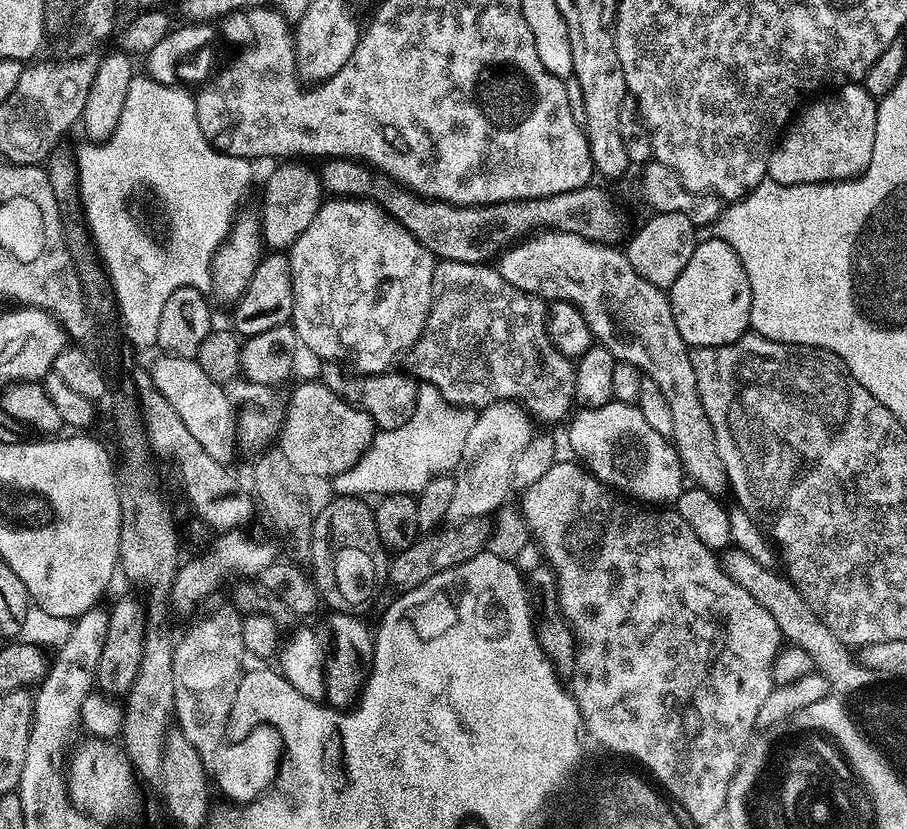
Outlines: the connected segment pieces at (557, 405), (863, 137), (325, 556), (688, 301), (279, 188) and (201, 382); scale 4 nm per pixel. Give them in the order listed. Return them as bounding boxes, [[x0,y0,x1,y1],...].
[[406,260,576,424],[767,82,878,184],[312,496,390,613],[670,238,752,349],[259,162,326,250],[150,354,238,465]]

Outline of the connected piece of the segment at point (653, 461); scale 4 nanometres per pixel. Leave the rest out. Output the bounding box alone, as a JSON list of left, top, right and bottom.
[568,402,686,506]

